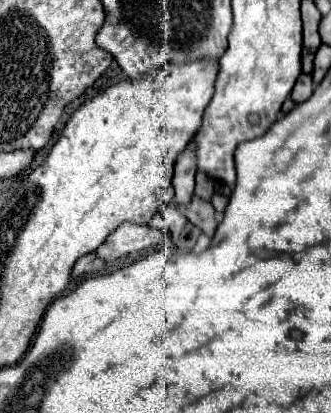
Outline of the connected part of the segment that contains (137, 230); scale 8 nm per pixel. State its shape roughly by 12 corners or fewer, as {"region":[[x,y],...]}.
{"region":[[119,225],[97,249],[105,261],[157,247],[163,231]]}

